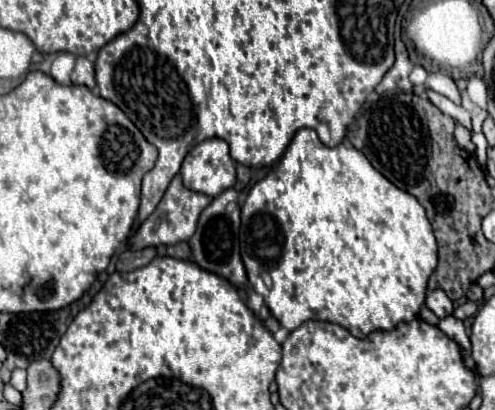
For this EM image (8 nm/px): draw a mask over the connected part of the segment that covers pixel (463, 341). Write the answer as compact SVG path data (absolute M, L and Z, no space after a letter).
M448 316L444 320L440 320L438 328L448 336L452 338L458 346L460 346L460 352L462 352L462 358L466 362L466 366L470 366L470 340L468 340L468 334L464 330L464 324L462 320L454 318L454 316Z

